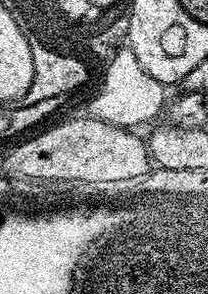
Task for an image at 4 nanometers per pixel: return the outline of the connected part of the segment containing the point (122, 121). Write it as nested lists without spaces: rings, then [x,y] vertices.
[[[127,46],[120,47],[106,66],[103,84],[91,102],[89,112],[92,117],[121,129],[131,130],[151,121],[160,110],[162,113],[167,100],[166,87],[143,70],[139,60]]]

